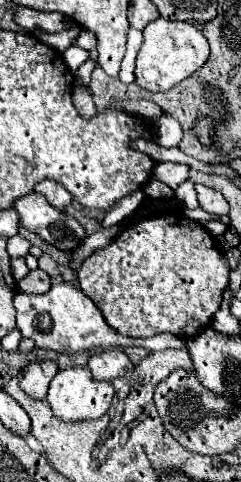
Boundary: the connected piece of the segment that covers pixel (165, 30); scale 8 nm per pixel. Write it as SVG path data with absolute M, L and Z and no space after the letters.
M158 17L144 27L144 43L136 59L136 83L148 91L168 91L198 71L206 63L208 55L208 39L196 25L184 21L166 21Z

